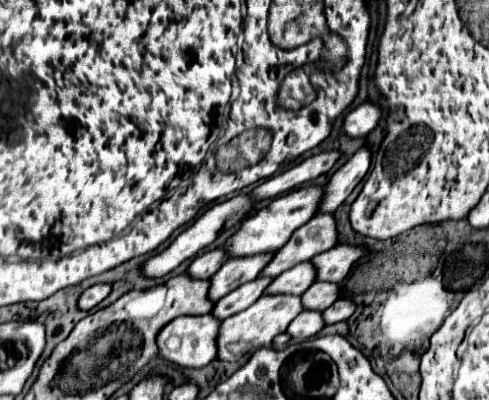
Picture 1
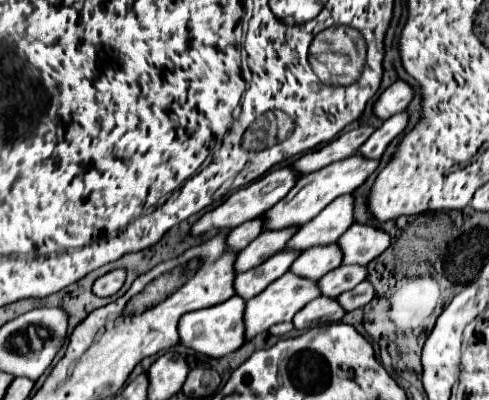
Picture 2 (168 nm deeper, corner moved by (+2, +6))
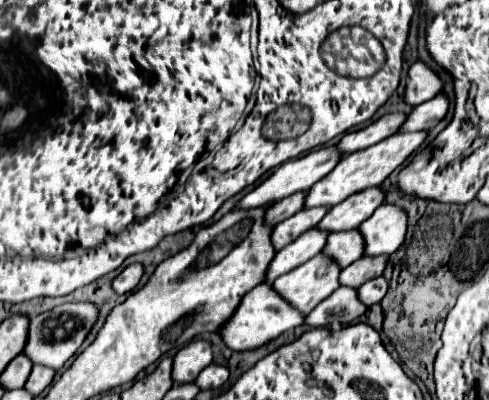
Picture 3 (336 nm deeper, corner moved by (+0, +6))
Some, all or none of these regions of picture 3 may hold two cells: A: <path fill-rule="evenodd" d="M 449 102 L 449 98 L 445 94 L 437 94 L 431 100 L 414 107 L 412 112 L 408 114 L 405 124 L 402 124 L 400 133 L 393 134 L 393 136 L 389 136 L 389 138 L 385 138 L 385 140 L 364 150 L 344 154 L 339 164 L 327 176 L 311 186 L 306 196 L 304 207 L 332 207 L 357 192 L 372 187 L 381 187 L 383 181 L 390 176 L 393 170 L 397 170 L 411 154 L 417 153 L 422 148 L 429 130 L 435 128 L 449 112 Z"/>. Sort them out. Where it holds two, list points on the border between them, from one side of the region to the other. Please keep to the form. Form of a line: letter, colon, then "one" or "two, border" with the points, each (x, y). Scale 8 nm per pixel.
A: two, border (428, 131), (414, 131), (400, 132)

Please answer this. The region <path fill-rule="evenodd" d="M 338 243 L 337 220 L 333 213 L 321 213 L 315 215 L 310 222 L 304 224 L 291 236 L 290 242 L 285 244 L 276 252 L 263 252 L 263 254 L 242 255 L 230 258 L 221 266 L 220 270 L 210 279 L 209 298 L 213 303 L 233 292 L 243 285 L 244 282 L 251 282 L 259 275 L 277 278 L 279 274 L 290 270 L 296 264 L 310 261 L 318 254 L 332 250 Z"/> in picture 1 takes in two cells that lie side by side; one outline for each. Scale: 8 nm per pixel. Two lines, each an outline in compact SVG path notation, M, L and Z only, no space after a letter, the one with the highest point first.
M333 213L315 215L291 236L290 242L277 250L261 276L277 278L296 264L310 261L318 254L332 250L338 243L337 220Z
M263 252L263 254L242 255L226 260L210 279L210 300L217 303L244 282L251 282L258 278L265 266L271 262L274 254L275 252Z

